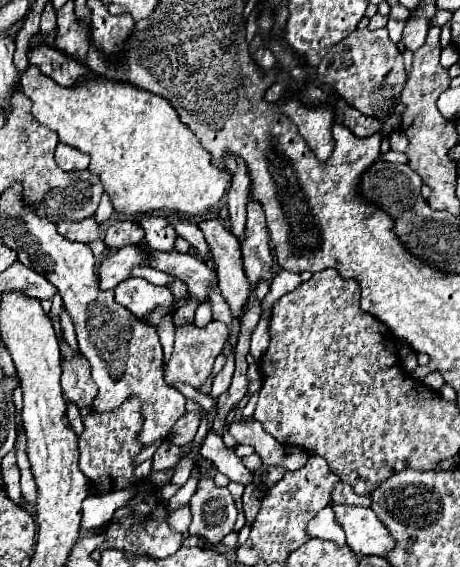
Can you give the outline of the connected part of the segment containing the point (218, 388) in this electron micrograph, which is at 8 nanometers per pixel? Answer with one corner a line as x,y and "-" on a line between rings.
225,344
225,356
227,356
227,362
225,362
225,366
223,366
223,370
215,376
215,380
213,380
213,386
211,386
211,392
209,392
209,396
213,398
213,400
217,400
221,394
225,394
227,392
227,388
229,388
229,384
231,384
231,378
233,378
233,370
235,370
235,360
233,360
233,352
231,352
231,346
229,344

